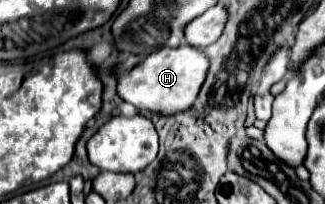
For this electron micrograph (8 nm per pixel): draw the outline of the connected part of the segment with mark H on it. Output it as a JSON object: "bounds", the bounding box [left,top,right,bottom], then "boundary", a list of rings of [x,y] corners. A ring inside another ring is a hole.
{"bounds":[116,46,208,116],"boundary":[[[192,46],[164,48],[148,54],[132,70],[124,72],[118,78],[116,92],[124,102],[130,102],[138,110],[150,110],[160,116],[172,116],[192,106],[206,78],[206,70],[208,70],[208,58],[200,50]]]}

